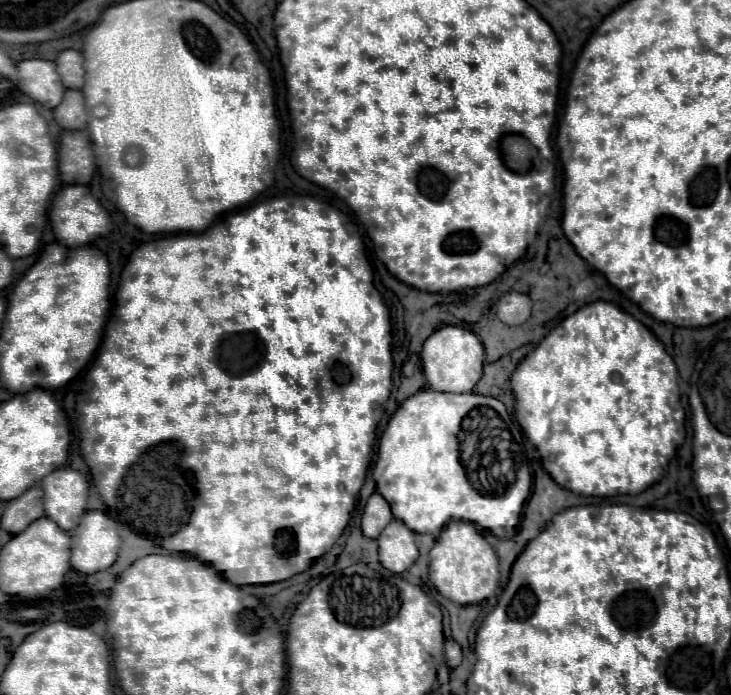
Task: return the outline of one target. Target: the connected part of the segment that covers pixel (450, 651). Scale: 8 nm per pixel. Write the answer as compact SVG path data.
M452 639L446 641L446 665L448 667L458 667L462 663L463 654L460 645Z

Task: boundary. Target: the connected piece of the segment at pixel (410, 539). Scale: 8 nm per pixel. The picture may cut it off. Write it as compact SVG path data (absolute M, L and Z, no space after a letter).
M396 519L390 521L384 533L380 533L378 547L380 547L380 563L392 573L406 571L418 559L414 533L402 521Z

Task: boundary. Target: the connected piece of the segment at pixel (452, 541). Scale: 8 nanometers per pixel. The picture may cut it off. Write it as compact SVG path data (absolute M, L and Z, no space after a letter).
M450 521L430 551L430 581L454 603L480 603L498 589L498 555L470 521Z

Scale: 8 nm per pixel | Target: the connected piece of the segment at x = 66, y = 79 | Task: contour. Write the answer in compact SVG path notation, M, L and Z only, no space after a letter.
M66 49L56 59L56 69L62 77L62 83L68 89L82 89L84 85L84 67L82 67L82 53L74 49Z

